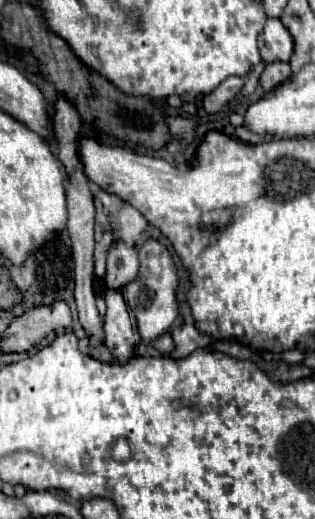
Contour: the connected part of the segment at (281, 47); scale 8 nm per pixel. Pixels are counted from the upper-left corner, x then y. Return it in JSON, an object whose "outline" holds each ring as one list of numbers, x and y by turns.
{"outline":[[267,18,263,32,257,38,257,46,263,62,289,62,293,50,293,38,277,18]]}

